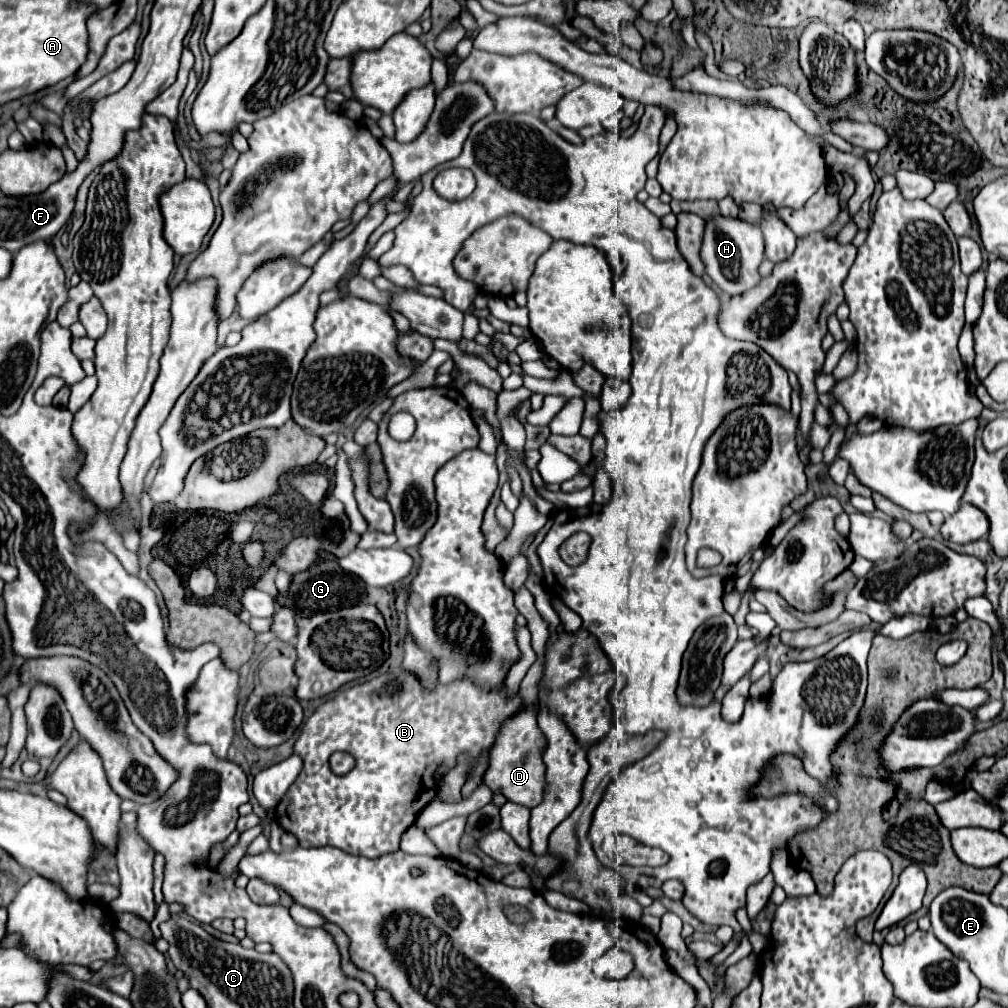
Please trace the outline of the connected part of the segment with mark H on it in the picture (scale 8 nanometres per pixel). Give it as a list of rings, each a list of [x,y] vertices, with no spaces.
[[[723,215],[707,221],[701,257],[707,265],[707,275],[717,283],[721,291],[729,295],[741,295],[753,289],[761,281],[759,265],[763,261],[763,253],[765,253],[763,233],[757,225],[749,225],[747,221]]]

